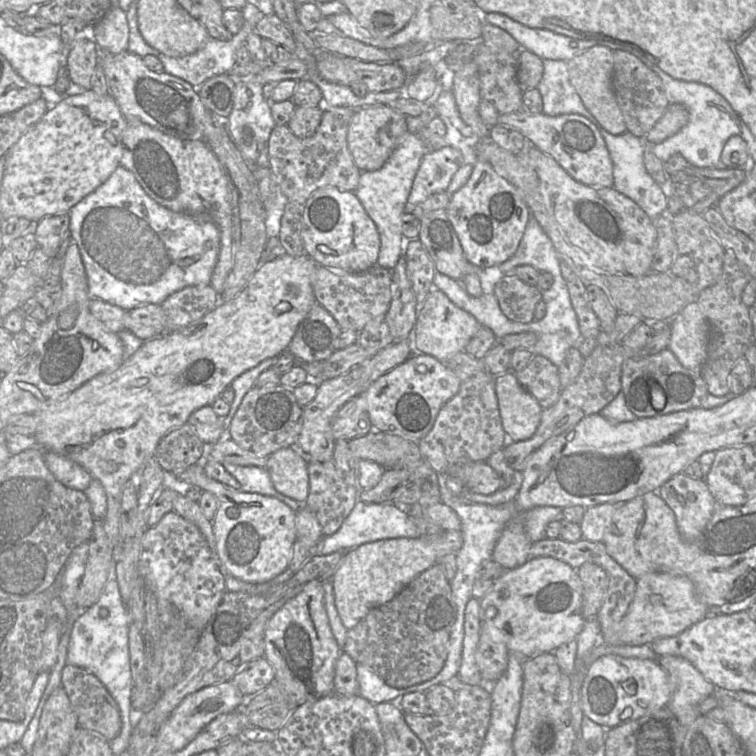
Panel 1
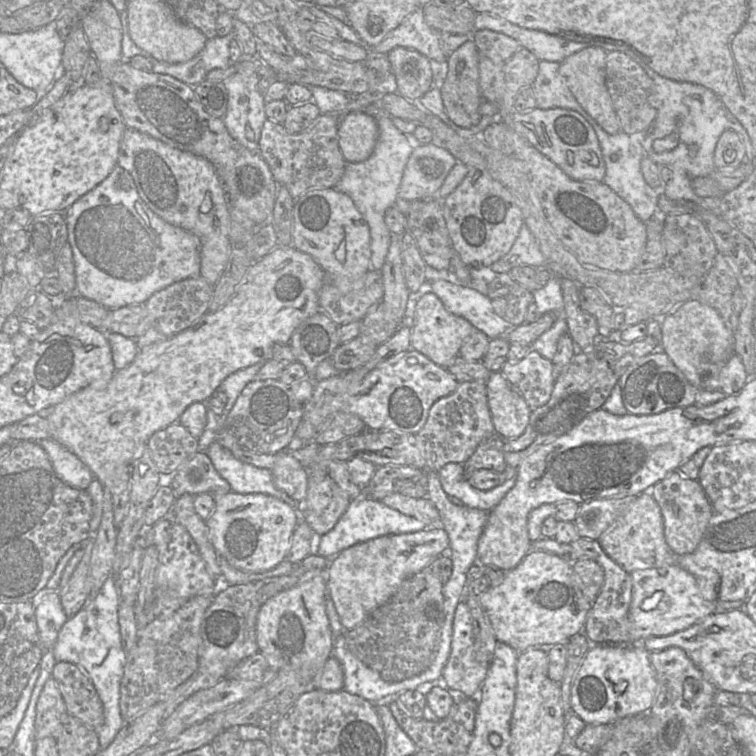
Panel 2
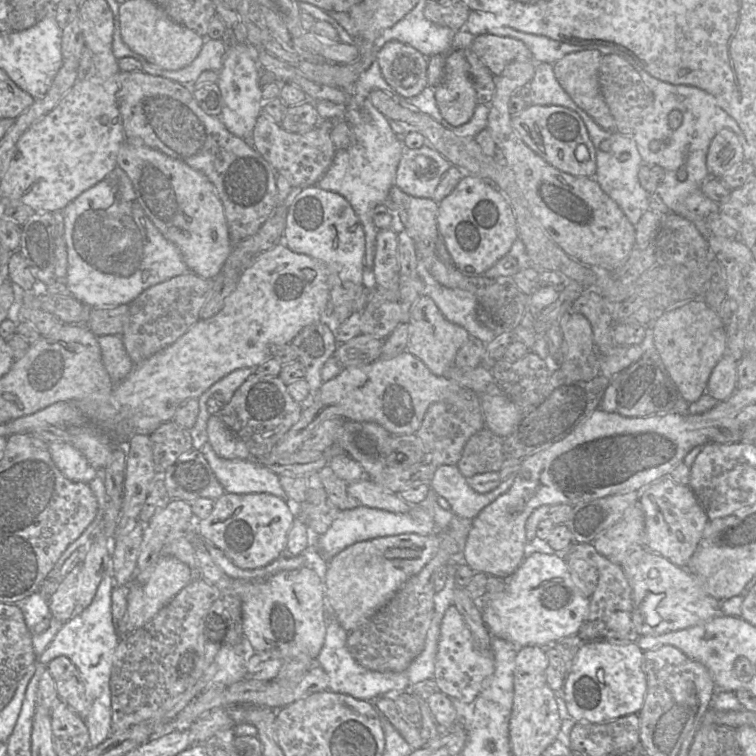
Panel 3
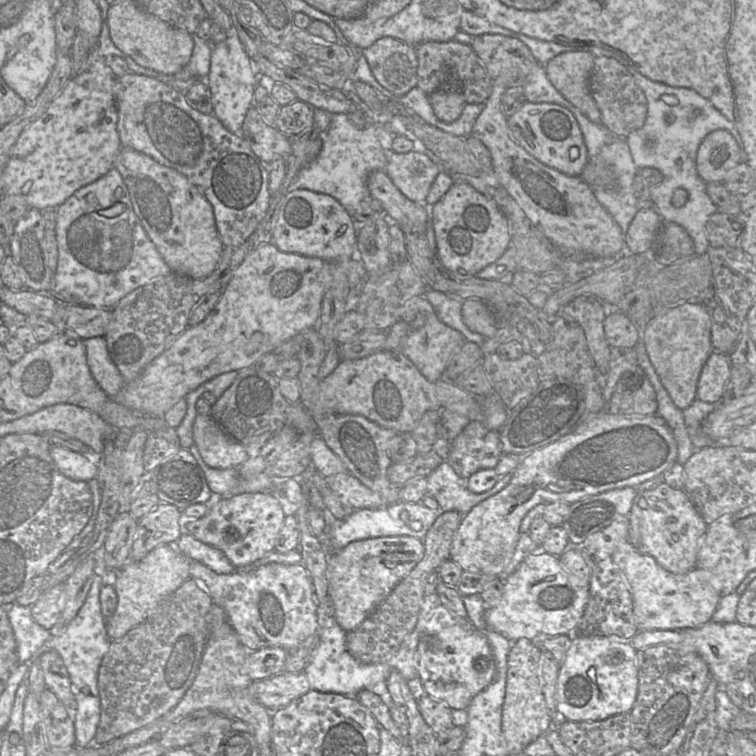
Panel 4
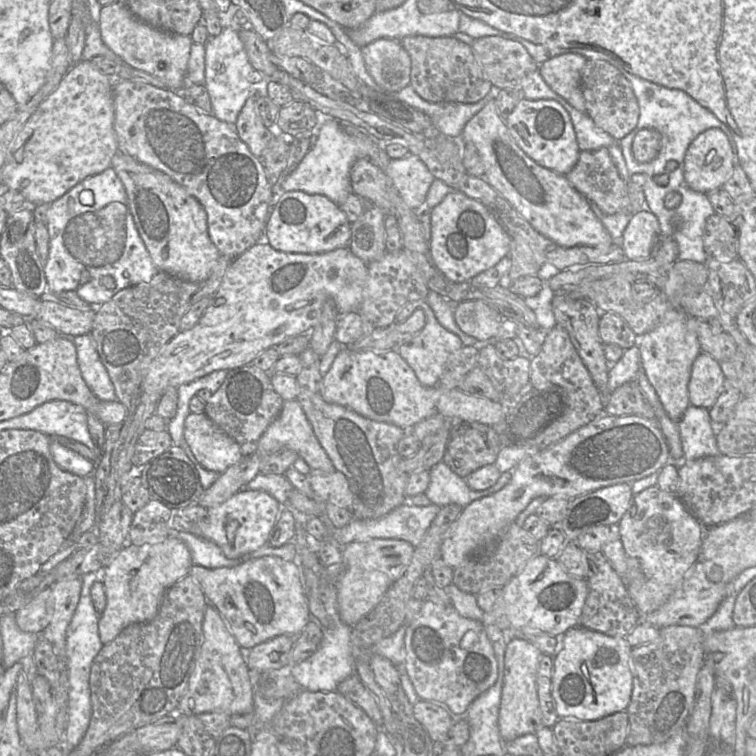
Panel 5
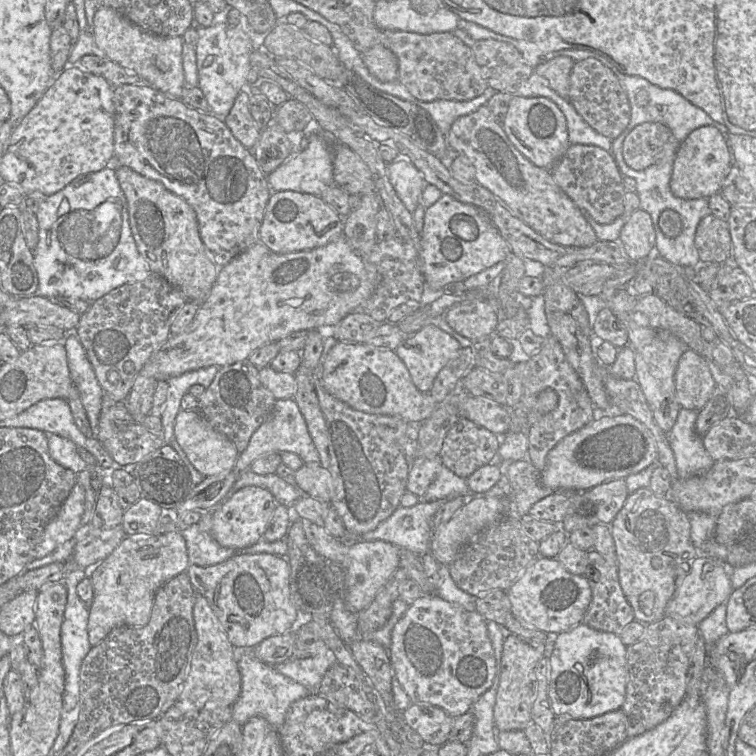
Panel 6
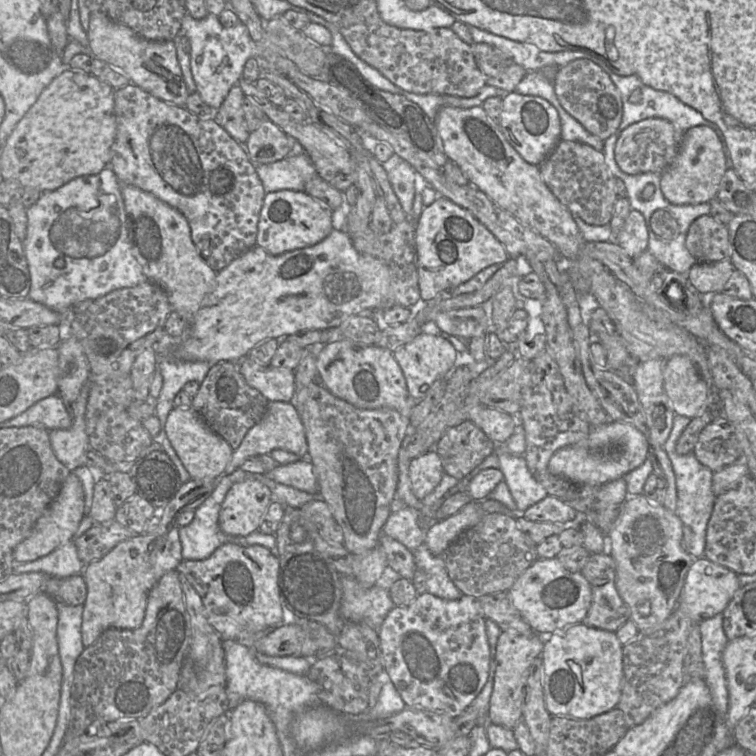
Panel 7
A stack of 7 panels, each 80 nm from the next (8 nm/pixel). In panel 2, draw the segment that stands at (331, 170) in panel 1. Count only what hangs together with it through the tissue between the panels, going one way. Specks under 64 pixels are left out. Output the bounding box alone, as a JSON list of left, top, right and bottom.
[259,112,350,199]

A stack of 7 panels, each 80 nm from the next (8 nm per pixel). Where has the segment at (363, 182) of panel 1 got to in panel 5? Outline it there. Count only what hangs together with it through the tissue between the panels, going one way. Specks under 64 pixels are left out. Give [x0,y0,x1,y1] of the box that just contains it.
[281,117,366,206]

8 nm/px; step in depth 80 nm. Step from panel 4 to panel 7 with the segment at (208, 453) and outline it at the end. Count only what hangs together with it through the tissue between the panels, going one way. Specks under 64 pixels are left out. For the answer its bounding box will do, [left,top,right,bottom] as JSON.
[164,407,233,480]

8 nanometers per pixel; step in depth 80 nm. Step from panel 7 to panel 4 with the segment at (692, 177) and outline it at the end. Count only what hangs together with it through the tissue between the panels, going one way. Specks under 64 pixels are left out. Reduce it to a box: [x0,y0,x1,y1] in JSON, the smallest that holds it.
[696,130,743,184]

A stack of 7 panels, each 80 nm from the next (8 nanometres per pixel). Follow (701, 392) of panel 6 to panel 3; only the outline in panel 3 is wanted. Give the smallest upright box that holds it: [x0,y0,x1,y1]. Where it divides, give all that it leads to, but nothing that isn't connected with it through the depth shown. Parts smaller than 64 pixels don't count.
[706,354,738,402]

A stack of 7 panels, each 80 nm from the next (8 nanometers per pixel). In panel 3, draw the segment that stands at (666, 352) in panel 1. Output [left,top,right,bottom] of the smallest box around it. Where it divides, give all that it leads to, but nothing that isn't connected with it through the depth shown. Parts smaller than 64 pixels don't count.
[616,358,679,417]

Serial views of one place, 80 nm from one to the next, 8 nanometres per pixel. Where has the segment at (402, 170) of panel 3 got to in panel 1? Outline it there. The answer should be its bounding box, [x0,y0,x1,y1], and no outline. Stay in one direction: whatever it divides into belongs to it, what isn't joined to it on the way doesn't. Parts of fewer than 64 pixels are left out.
[405,146,463,214]

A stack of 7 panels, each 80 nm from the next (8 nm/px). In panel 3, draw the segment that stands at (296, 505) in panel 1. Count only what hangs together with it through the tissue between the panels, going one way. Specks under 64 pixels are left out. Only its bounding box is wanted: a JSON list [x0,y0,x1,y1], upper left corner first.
[199,442,289,501]

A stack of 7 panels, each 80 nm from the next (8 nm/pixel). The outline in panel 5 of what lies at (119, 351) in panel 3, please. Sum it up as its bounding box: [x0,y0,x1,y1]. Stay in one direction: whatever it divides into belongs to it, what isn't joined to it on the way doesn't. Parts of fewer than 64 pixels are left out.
[73,334,117,401]

